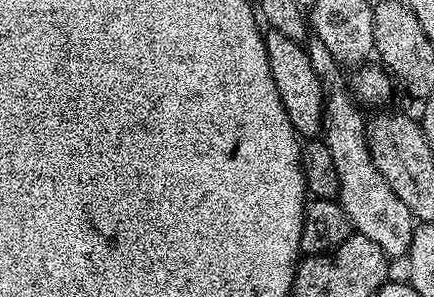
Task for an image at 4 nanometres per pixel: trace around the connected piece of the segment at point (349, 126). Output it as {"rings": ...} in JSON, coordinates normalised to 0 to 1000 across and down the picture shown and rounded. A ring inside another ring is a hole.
{"rings":[[[728,128],[705,152],[705,168],[712,209],[726,246],[735,253],[735,279],[744,286],[749,313],[740,431],[749,448],[760,529],[774,559],[781,603],[776,663],[781,690],[795,707],[811,771],[825,791],[850,801],[850,815],[869,815],[869,828],[878,828],[878,842],[896,869],[935,865],[938,845],[947,838],[947,805],[961,744],[947,727],[942,697],[915,667],[915,653],[862,556],[848,471],[850,418],[843,401],[836,407],[836,391],[827,380],[829,354],[804,293],[802,266],[797,276],[790,263],[793,232],[758,175],[756,158]]]}

